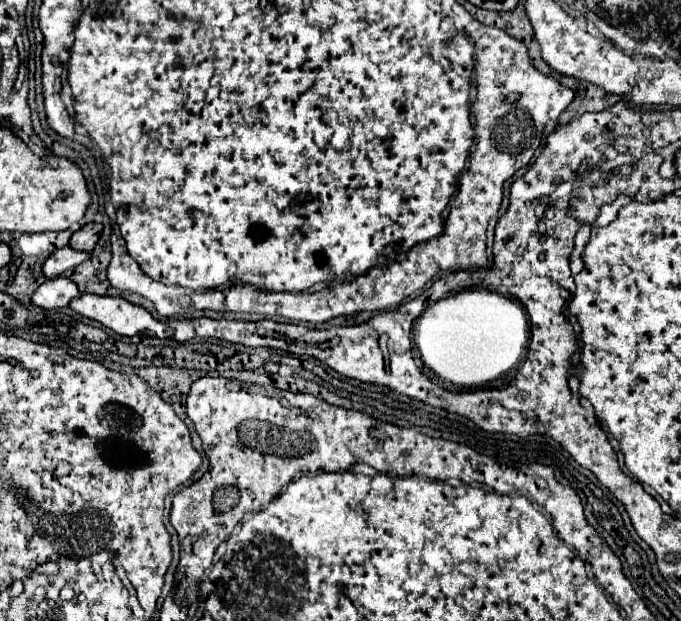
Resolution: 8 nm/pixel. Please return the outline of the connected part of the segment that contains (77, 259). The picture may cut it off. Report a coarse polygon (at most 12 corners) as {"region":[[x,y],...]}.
{"region":[[61,247],[45,259],[45,277],[63,271],[89,259],[89,253]]}

